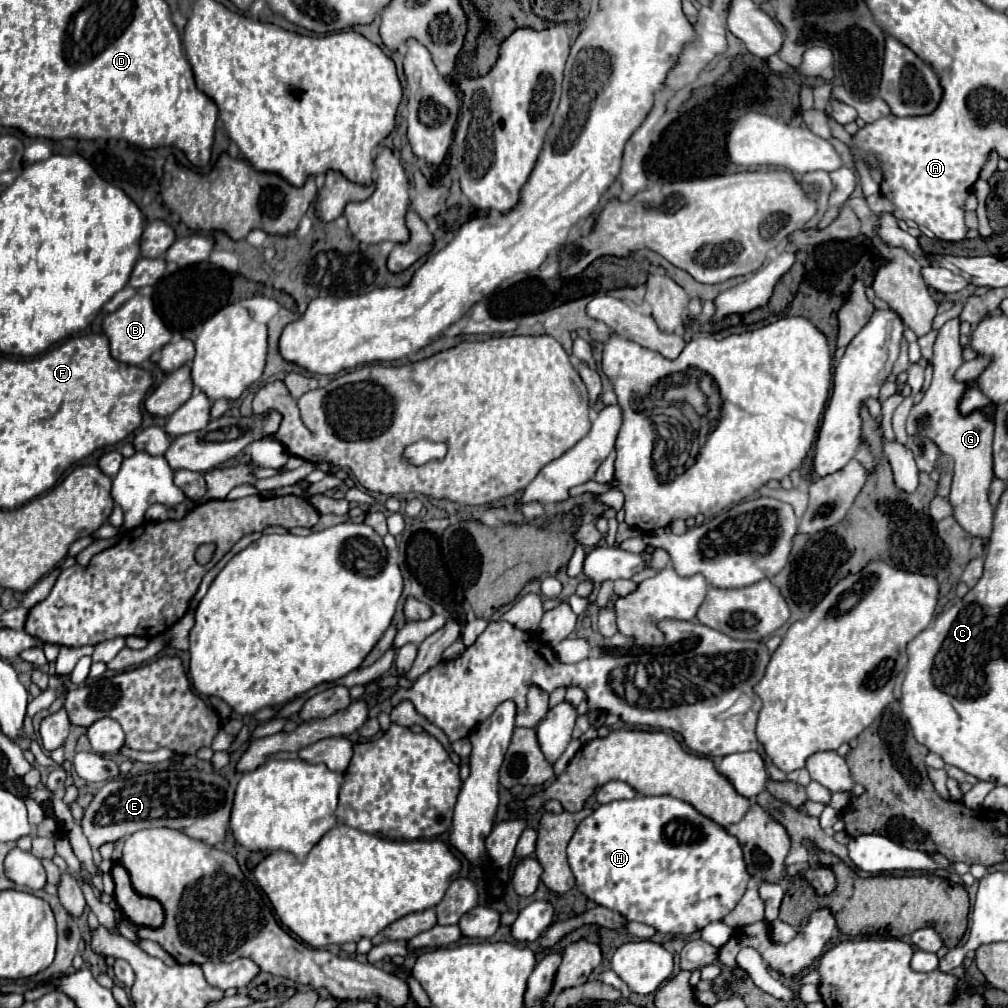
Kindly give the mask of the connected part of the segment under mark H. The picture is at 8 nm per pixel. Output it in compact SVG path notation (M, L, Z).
M636 796L602 804L576 828L568 844L568 864L578 890L596 904L620 912L628 920L646 922L664 934L678 936L722 920L738 904L750 880L738 840L690 804L672 796Z

